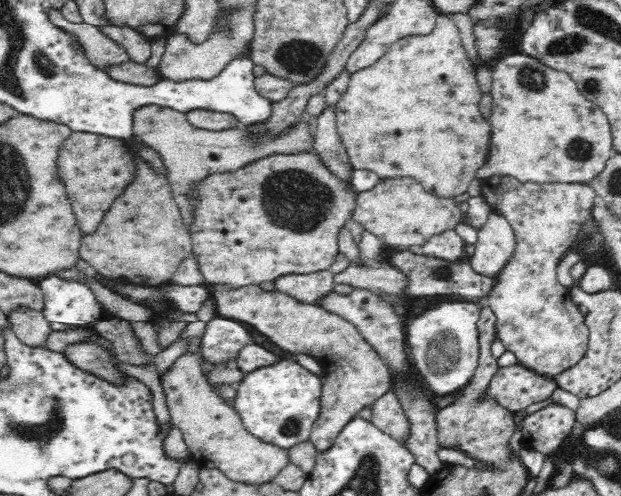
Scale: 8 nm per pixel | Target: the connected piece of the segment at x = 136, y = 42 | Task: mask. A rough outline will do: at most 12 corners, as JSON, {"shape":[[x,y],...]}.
{"shape":[[112,25],[98,29],[106,41],[124,47],[130,61],[144,65],[152,41],[134,29]]}

